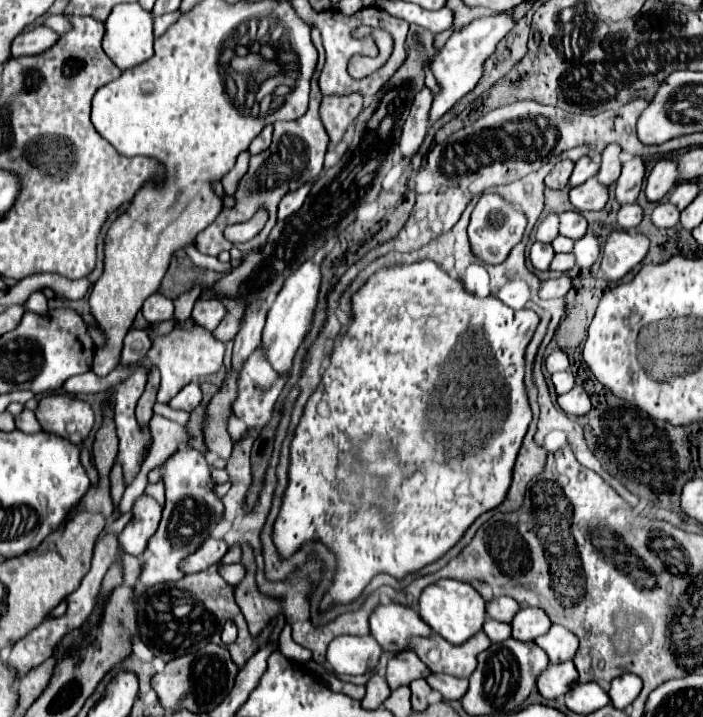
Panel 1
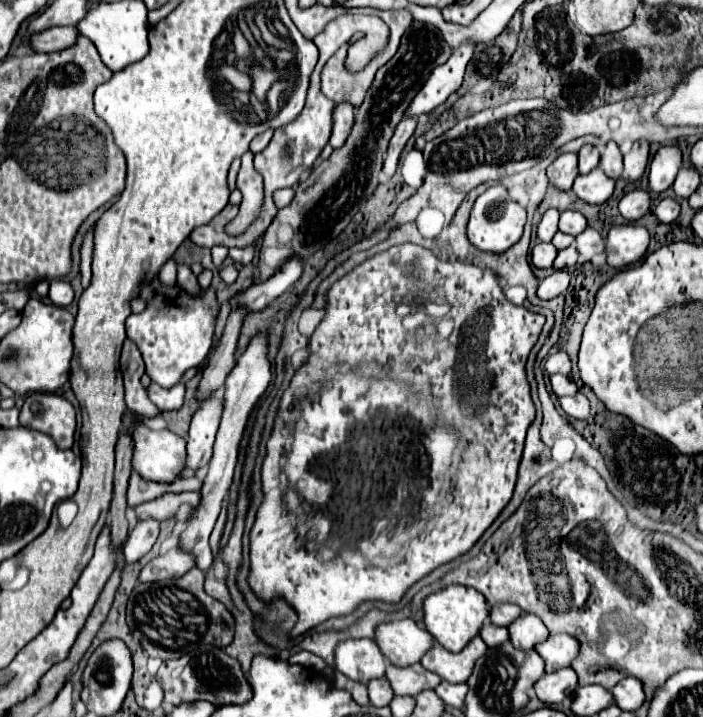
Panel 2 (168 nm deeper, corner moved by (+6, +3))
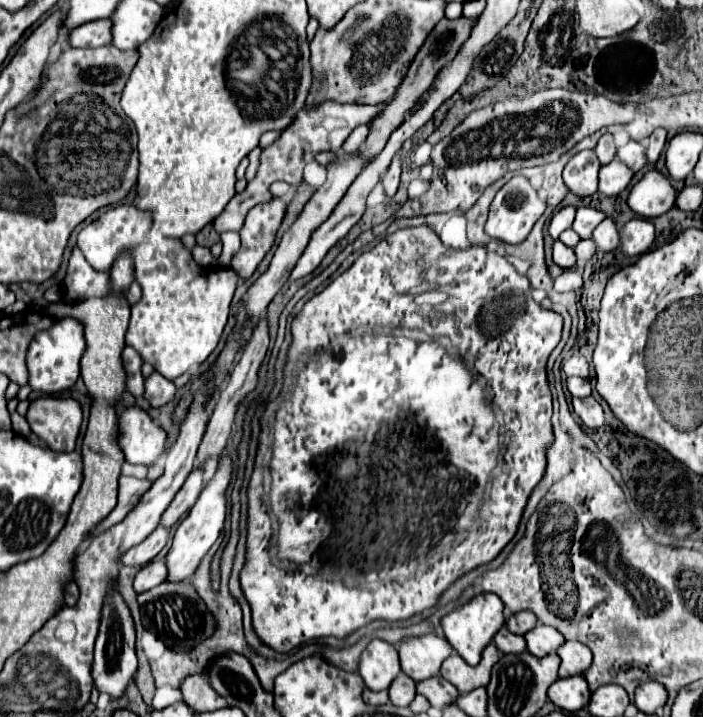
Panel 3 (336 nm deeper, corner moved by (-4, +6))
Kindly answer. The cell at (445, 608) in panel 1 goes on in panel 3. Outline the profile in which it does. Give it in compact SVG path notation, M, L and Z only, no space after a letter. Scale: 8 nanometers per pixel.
M484 593L484 595L476 595L470 603L466 603L464 607L448 613L442 619L442 629L444 629L444 637L448 639L448 643L454 647L454 651L468 663L468 665L478 665L484 647L494 639L494 635L498 633L498 629L504 625L504 605L500 601L498 595L494 593Z

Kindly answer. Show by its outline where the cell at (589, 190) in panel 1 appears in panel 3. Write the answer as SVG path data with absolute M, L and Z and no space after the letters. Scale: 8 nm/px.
M614 159L606 167L600 167L600 189L598 191L604 195L618 195L620 191L628 187L632 175L634 173L620 159Z

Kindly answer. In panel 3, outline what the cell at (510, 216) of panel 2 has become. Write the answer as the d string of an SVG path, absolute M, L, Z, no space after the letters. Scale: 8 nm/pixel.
M514 175L494 197L490 205L490 215L486 221L486 233L490 237L496 237L504 243L522 243L534 223L540 219L540 215L546 209L546 201L538 197L538 191L530 185L530 181L522 175Z

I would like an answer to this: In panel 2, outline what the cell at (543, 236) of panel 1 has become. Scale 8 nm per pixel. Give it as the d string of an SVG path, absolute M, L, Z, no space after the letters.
M550 208L550 210L544 212L544 216L542 216L540 224L538 224L538 230L536 230L536 234L538 234L538 238L542 242L550 242L552 240L554 232L558 230L558 216L560 216L560 212L556 208Z

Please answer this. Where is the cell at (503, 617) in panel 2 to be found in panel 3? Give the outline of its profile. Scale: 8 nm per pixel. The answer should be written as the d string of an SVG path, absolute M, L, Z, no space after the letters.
M522 611L522 613L514 613L508 621L506 627L516 633L516 635L526 635L530 629L534 629L536 625L536 615L530 611Z

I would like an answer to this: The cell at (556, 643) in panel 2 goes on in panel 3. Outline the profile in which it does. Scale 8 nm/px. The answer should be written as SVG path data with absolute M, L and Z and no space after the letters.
M566 641L558 649L558 655L562 659L562 665L560 665L562 679L582 675L592 665L592 651L578 641Z

